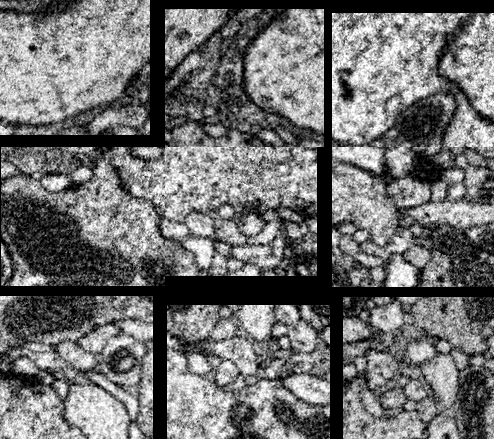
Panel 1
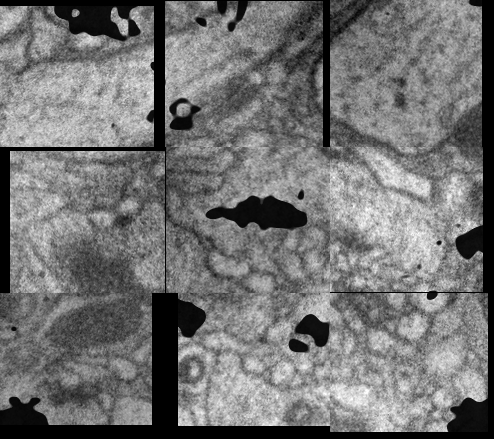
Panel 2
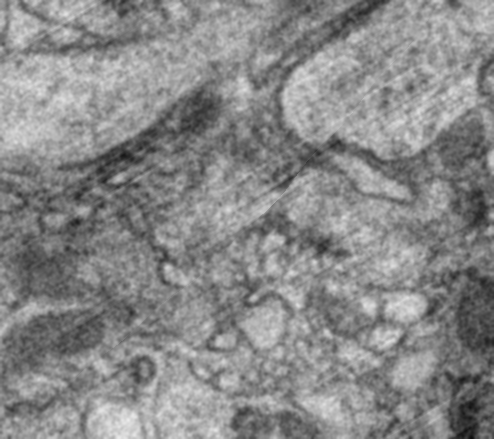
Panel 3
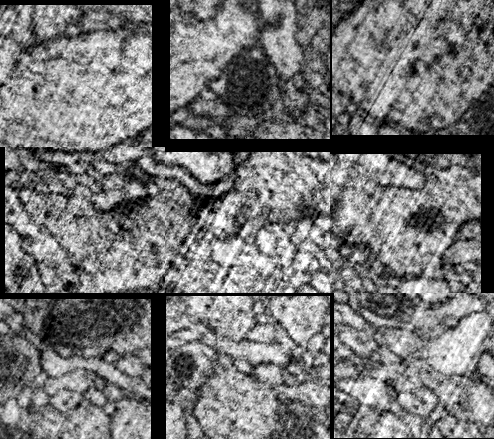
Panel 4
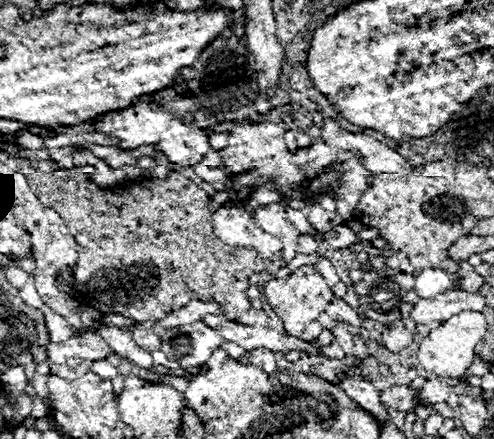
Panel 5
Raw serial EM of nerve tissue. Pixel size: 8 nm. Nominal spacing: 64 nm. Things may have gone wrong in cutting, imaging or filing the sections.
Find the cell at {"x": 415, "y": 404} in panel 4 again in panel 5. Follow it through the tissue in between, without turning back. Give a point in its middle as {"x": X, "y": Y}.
{"x": 401, "y": 398}

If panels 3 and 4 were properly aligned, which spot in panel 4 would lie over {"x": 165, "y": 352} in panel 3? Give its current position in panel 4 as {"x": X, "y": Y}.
{"x": 204, "y": 345}

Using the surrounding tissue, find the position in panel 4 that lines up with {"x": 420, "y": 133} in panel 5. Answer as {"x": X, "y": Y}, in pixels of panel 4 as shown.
{"x": 443, "y": 124}

